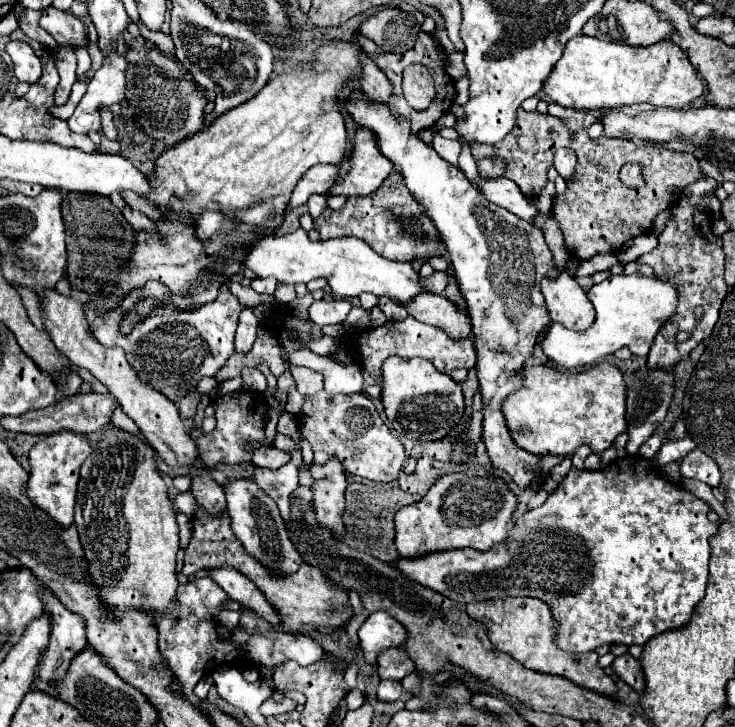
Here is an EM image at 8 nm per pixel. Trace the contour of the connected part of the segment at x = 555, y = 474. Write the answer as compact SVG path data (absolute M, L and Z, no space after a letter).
M564 457L558 465L554 465L554 467L552 467L550 477L552 477L556 483L560 483L560 481L562 481L562 477L570 471L570 467L572 467L572 459L570 459L570 457Z

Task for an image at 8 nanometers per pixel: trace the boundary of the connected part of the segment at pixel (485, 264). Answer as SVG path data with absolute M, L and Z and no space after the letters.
M354 93L354 99L346 103L348 113L356 123L376 133L380 151L394 163L396 169L400 167L408 189L430 213L452 257L452 271L472 319L478 355L476 371L484 403L482 439L490 463L492 467L506 471L520 489L528 489L532 481L540 485L546 479L538 467L540 457L526 453L512 441L504 425L500 403L508 393L520 387L518 373L524 367L524 361L532 355L538 333L550 323L548 309L540 293L540 281L544 277L556 277L558 269L554 267L544 235L538 227L520 221L510 211L492 205L488 199L480 201L480 189L468 183L468 177L464 177L458 167L444 161L432 147L412 135L408 121L396 119L388 105L366 103L360 97L360 93Z

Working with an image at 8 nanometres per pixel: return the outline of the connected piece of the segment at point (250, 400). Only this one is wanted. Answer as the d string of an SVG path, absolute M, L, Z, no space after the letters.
M238 389L214 399L216 427L210 433L202 433L200 427L192 429L194 441L200 445L200 457L206 467L216 467L218 463L236 465L252 461L252 451L258 447L272 447L272 443L264 435L266 425L266 397L258 391Z

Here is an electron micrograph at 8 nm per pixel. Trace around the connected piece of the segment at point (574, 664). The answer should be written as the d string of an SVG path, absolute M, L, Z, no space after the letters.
M504 597L484 603L468 603L466 613L472 615L472 619L482 621L486 625L488 637L496 649L508 653L510 657L520 661L526 669L538 673L562 675L584 689L596 691L610 699L618 699L618 689L614 687L614 681L604 673L604 669L598 667L598 655L594 651L578 655L556 649L552 631L556 627L556 621L552 619L552 611L548 605L544 605L544 601L532 597Z

